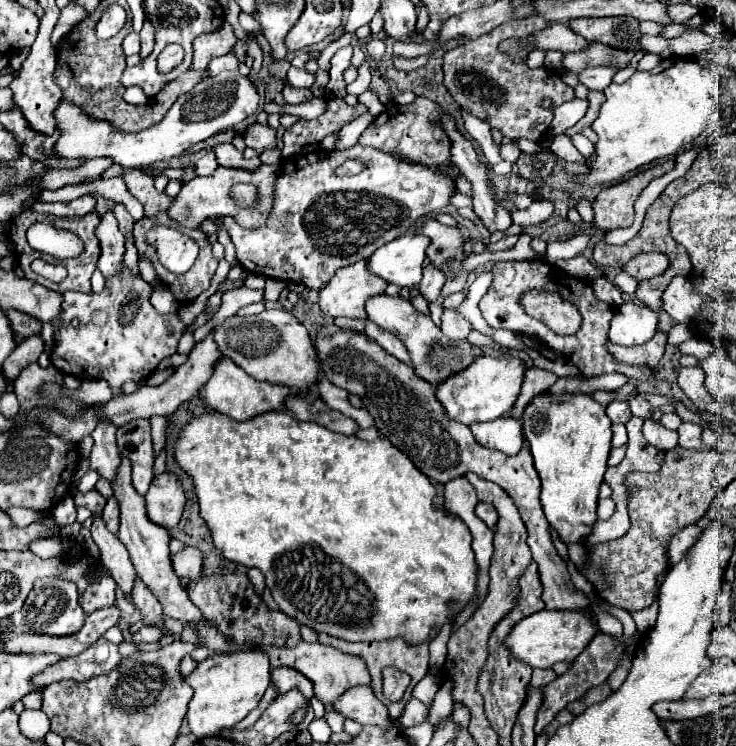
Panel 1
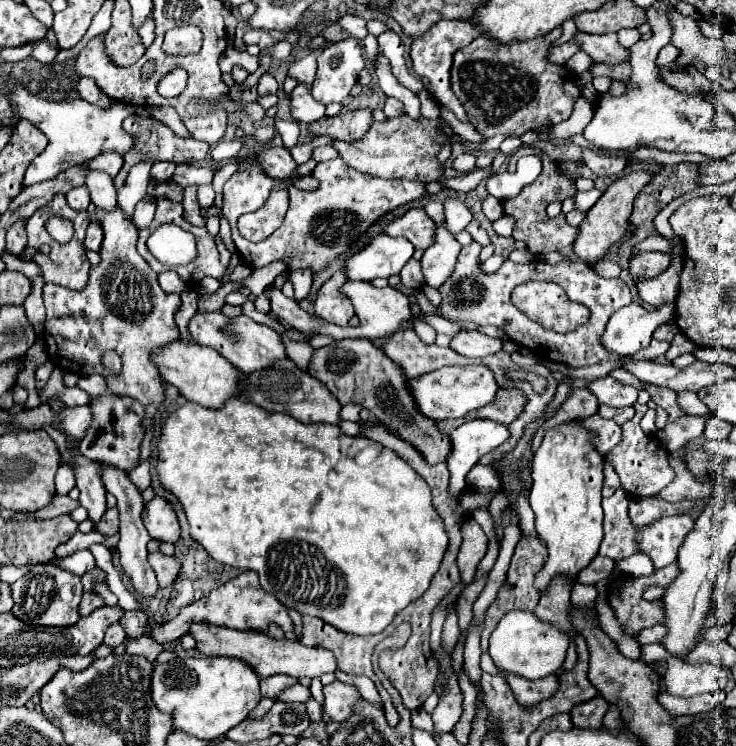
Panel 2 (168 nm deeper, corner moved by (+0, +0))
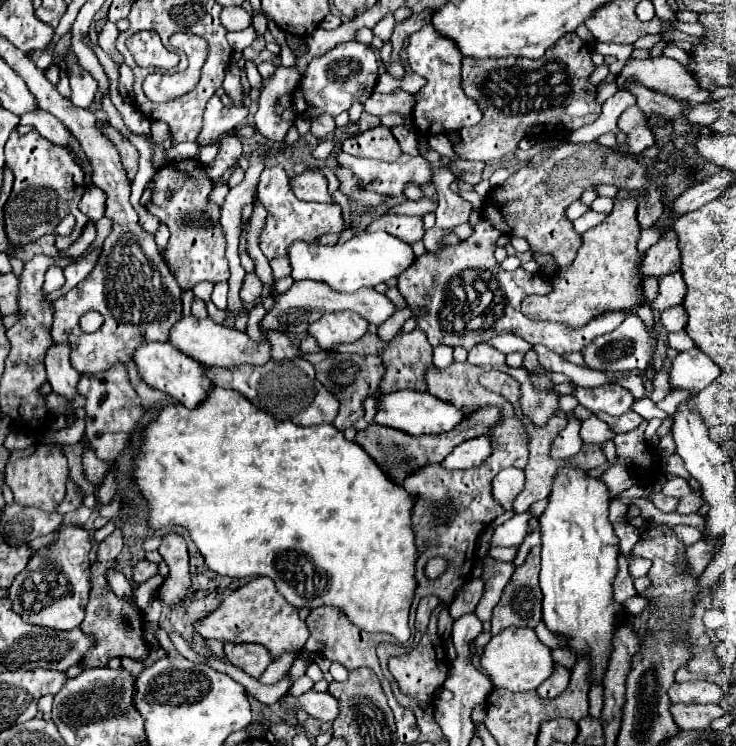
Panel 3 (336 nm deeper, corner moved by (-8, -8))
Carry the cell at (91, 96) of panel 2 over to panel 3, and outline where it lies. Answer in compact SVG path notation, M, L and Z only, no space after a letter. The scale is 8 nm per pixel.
M108 21L98 36L99 46L111 56L118 68L120 68L122 62L124 61L123 56L118 52L118 50L116 50L115 47L116 38L119 32L120 31L118 30L116 24Z

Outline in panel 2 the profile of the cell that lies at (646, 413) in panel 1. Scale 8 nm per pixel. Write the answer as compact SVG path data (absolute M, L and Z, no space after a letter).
M612 376L596 378L594 382L588 384L588 390L598 398L600 404L606 404L606 406L612 406L612 408L632 406L638 398L638 390L634 386L622 384L622 382L614 380Z

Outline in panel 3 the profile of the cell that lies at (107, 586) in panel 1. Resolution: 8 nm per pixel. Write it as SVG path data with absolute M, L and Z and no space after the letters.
M116 528L106 540L100 542L98 548L98 562L92 566L92 592L90 592L90 602L86 606L86 618L82 622L82 630L90 636L94 636L96 644L94 648L90 648L90 652L84 656L84 666L106 666L110 658L114 656L130 656L130 658L138 658L144 660L150 654L148 644L144 642L144 630L142 630L142 622L144 616L138 608L130 606L126 600L120 600L112 594L112 590L106 584L106 570L116 566L116 556L120 554L124 546L124 534L122 528Z

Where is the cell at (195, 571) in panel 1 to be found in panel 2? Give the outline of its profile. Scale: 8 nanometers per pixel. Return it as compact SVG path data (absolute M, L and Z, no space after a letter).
M162 552L148 554L148 564L150 564L152 570L156 572L158 584L160 584L162 588L172 586L172 582L176 580L176 576L178 576L178 572L180 572L180 564L176 564L176 558L174 558L174 556L164 556Z

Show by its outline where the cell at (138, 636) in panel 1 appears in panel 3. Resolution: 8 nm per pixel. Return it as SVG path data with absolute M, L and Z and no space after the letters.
M254 578L248 584L234 590L230 596L226 596L220 606L208 614L206 618L198 620L194 624L194 630L202 638L214 638L220 642L256 642L266 646L274 658L278 658L284 650L300 652L308 640L308 628L306 622L298 618L298 610L290 606L280 592L276 592L276 586L270 578Z

